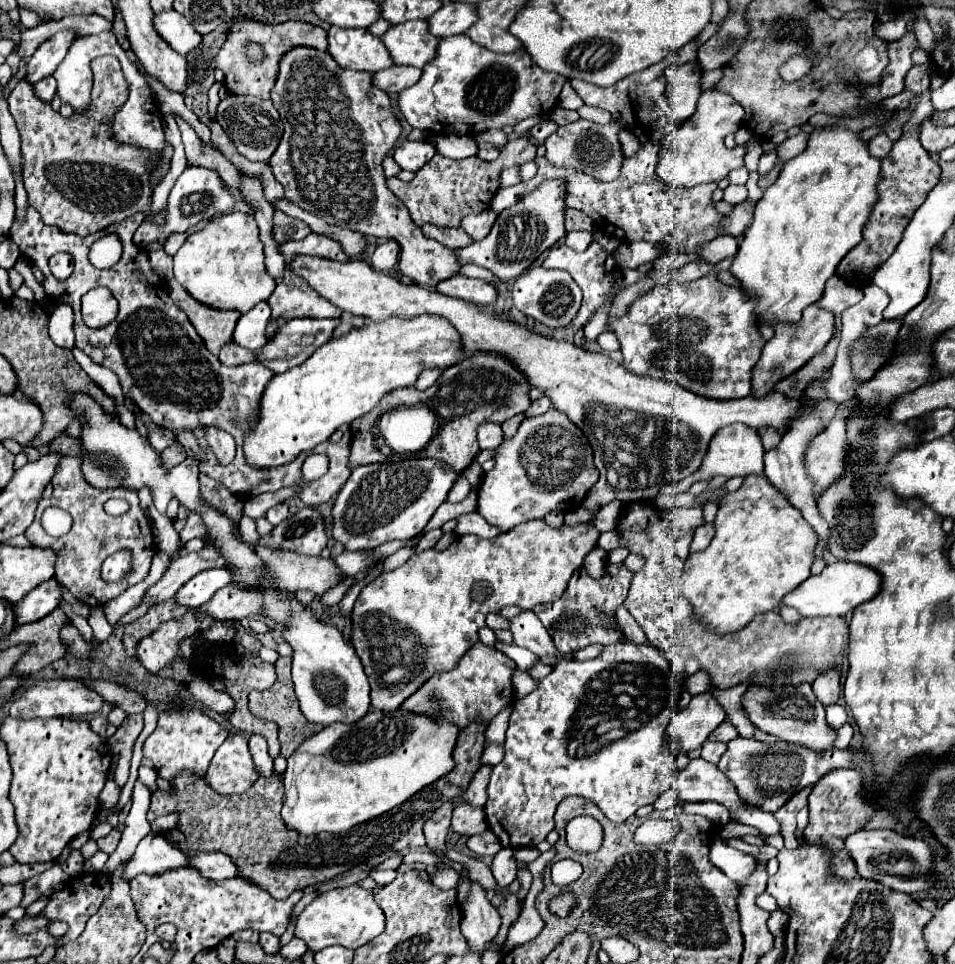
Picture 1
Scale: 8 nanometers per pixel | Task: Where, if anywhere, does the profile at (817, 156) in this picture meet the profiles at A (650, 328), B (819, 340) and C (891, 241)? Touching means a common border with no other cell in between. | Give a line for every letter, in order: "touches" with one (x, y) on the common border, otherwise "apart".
A: touches (756, 305)
B: touches (794, 321)
C: touches (868, 219)

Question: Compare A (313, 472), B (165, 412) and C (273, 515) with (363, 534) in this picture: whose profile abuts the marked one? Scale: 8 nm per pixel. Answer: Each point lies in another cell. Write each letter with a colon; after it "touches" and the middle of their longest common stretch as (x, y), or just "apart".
A: apart
B: touches (344, 483)
C: apart

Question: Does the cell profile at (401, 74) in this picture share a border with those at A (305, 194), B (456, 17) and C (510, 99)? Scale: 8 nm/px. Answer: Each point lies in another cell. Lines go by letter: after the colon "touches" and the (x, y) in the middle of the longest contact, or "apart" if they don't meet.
A: touches (378, 86)
B: apart
C: touches (413, 84)

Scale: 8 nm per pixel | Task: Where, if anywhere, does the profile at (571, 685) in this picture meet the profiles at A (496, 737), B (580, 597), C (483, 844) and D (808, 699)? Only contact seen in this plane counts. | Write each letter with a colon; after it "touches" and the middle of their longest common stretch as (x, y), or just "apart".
A: touches (507, 725)
B: touches (613, 643)
C: touches (495, 835)
D: apart

